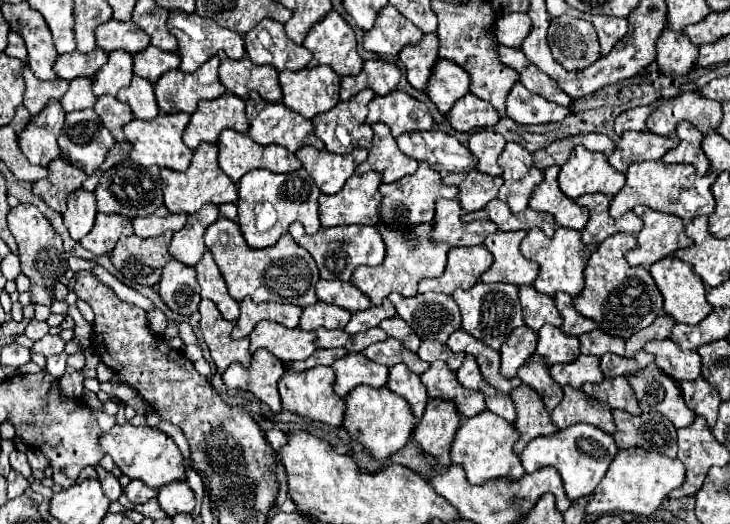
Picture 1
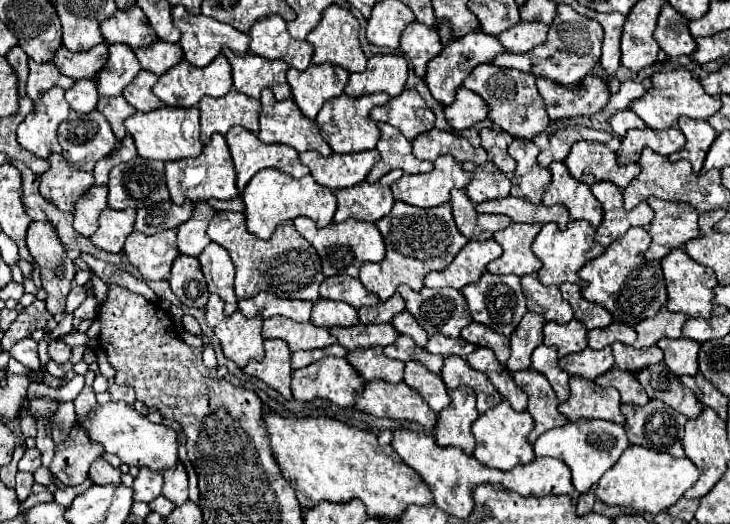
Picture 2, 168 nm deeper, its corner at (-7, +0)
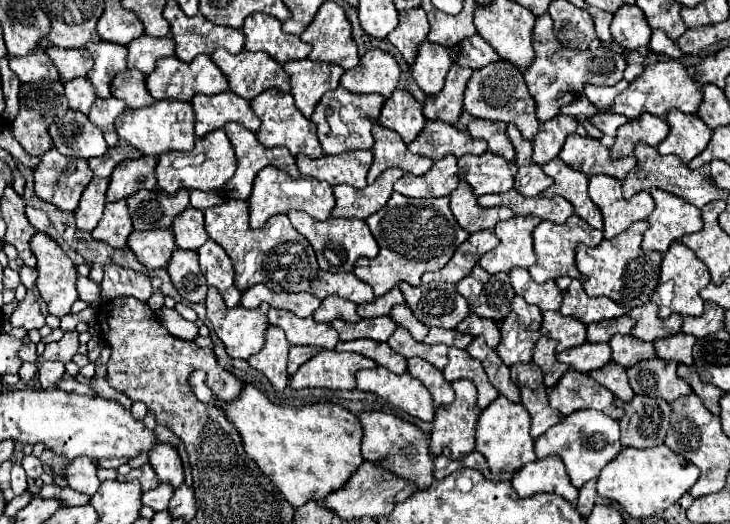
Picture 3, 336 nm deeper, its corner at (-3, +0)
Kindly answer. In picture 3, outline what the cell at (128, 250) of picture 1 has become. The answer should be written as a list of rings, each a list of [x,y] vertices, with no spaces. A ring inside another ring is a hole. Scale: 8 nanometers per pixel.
[[[171,229],[131,231],[127,245],[147,271],[157,271],[167,267],[171,253],[175,251],[175,239]]]

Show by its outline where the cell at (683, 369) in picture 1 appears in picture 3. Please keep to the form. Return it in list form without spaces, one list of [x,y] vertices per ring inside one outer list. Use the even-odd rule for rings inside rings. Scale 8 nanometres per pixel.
[[[677,333],[665,339],[657,339],[655,351],[659,359],[665,361],[675,361],[675,363],[683,363],[683,365],[693,365],[693,357],[691,357],[691,347],[695,343],[695,337],[687,335],[687,333]]]

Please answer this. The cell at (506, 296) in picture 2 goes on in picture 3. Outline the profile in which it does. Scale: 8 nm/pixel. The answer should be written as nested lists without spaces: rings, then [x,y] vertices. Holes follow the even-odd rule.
[[[475,265],[471,275],[457,283],[457,291],[467,299],[469,311],[479,317],[503,323],[511,313],[515,291],[507,273],[487,273]]]

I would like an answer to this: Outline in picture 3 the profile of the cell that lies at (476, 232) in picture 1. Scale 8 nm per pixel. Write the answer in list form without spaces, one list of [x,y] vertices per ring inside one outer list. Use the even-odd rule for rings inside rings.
[[[459,181],[459,187],[451,193],[451,211],[457,223],[467,233],[493,229],[495,223],[515,217],[515,213],[507,207],[497,207],[497,209],[479,207],[477,197],[471,193],[471,187],[465,181]]]

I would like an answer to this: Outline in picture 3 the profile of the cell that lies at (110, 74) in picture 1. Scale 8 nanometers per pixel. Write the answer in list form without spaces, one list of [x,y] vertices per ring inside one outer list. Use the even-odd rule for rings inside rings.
[[[99,41],[85,47],[95,61],[87,77],[91,79],[97,97],[111,97],[111,79],[127,69],[127,49],[123,45],[111,45],[109,41]]]

